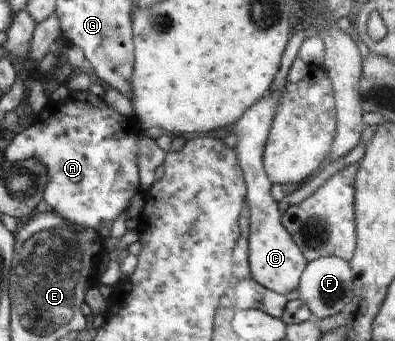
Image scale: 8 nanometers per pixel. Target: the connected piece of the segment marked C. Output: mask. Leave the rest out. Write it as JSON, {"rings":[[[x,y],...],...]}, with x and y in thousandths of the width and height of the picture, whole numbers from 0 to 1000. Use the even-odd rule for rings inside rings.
{"rings":[[[694,264],[684,282],[676,276],[661,287],[648,305],[633,311],[597,364],[587,367],[587,390],[592,399],[603,393],[603,422],[592,431],[600,446],[605,475],[618,499],[620,534],[628,540],[628,584],[633,604],[633,689],[630,689],[630,780],[638,815],[678,850],[701,856],[714,868],[739,856],[739,850],[757,845],[762,833],[762,812],[782,768],[770,757],[762,727],[749,721],[739,689],[722,672],[722,660],[711,651],[711,636],[719,622],[709,616],[709,595],[689,581],[686,554],[691,528],[684,525],[681,510],[671,493],[671,428],[678,422],[681,387],[691,370],[691,346],[701,334],[701,305],[714,282],[716,264]]]}

